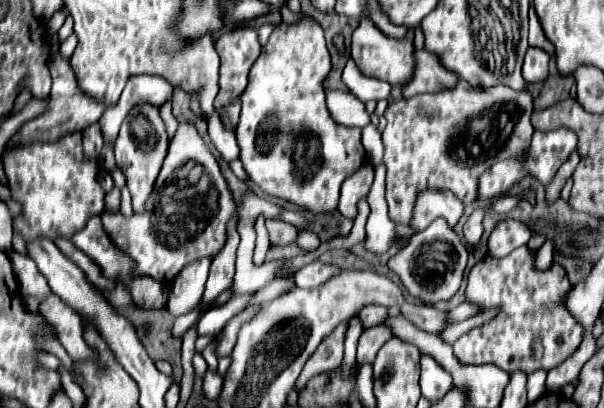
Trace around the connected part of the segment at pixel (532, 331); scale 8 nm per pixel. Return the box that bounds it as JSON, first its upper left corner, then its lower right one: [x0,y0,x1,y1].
[454,244,582,374]

